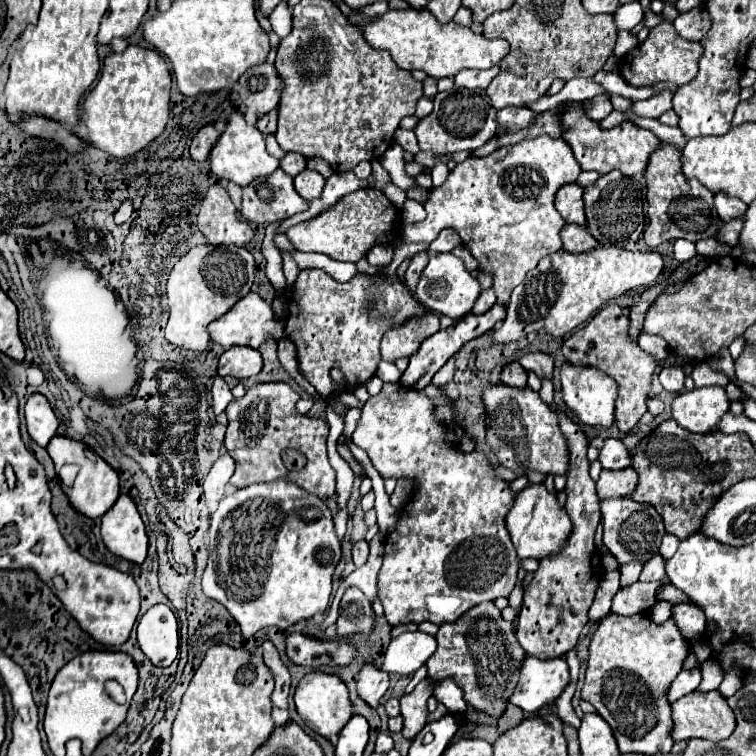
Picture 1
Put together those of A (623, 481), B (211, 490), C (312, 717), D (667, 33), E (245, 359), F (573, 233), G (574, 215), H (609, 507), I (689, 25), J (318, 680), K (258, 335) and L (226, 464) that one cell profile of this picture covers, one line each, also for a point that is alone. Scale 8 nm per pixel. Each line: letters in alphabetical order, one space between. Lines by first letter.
A
B L
C J
D
E
F
G
H
I
K

